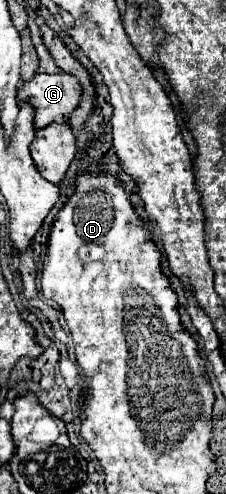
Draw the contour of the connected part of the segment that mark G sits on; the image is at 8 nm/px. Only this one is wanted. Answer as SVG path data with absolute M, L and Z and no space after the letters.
M36 74L24 82L16 100L28 102L34 108L34 126L44 128L52 122L64 120L82 96L82 86L74 76L60 74Z

